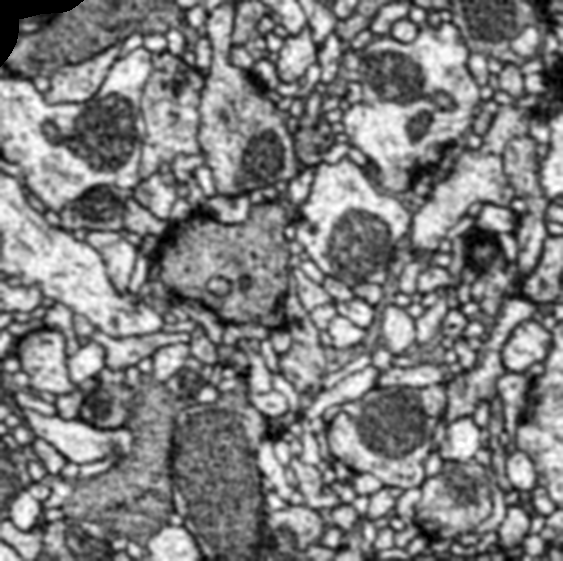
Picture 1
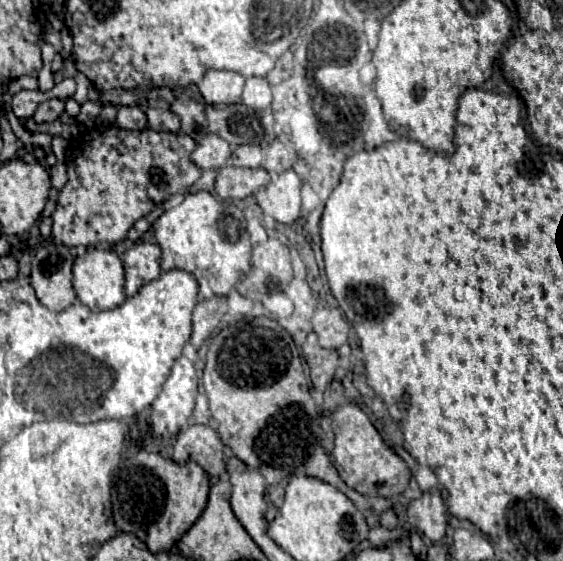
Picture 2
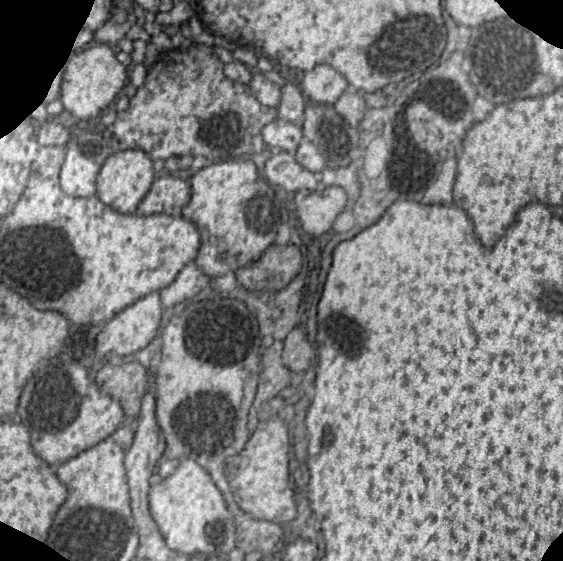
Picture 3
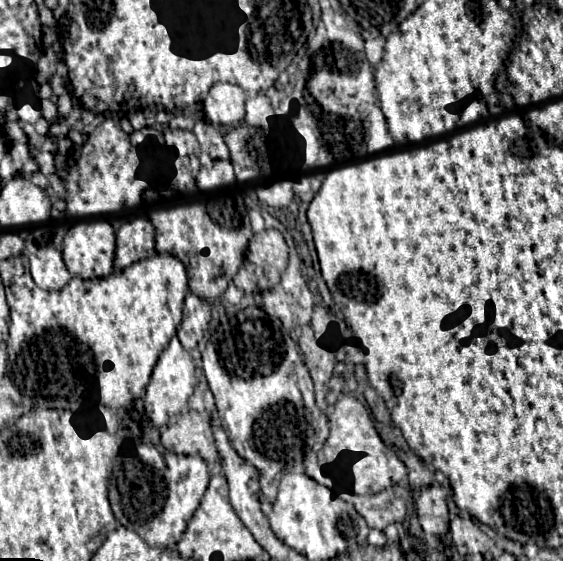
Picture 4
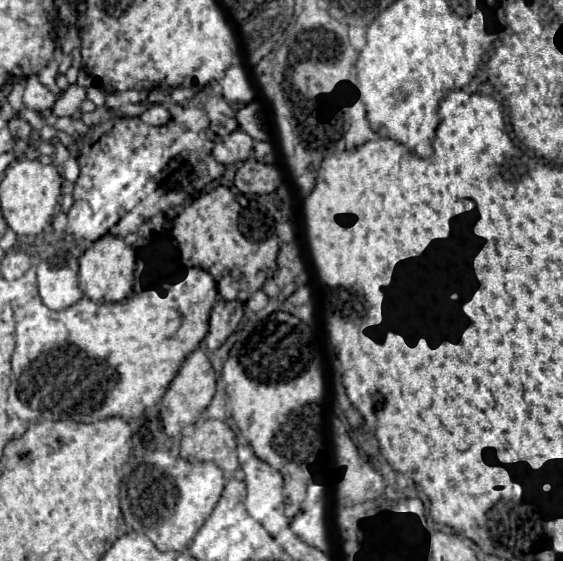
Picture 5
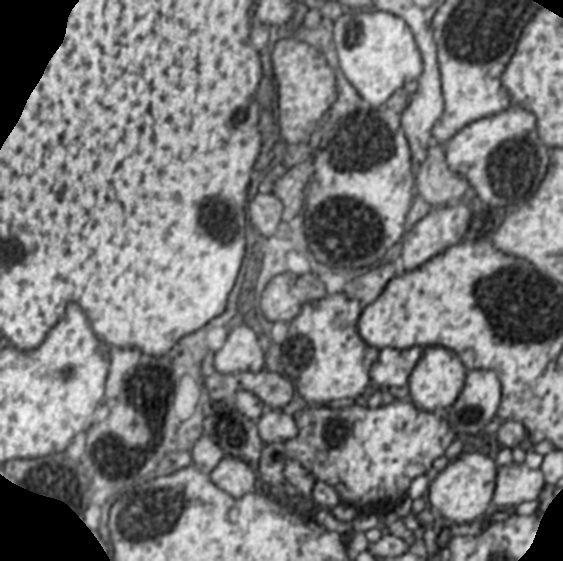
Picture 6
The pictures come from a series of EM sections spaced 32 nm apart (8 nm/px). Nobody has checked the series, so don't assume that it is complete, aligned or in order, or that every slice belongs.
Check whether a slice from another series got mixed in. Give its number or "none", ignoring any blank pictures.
1

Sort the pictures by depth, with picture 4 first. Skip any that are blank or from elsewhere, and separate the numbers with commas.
4, 3, 5, 6, 2

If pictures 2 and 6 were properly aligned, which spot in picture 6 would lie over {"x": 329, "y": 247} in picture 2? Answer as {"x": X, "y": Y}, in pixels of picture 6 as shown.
{"x": 224, "y": 285}

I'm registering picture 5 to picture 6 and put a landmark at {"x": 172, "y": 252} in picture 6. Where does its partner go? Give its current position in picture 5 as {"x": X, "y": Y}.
{"x": 369, "y": 254}

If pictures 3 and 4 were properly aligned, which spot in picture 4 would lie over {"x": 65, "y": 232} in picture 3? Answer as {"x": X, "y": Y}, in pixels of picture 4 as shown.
{"x": 65, "y": 325}

